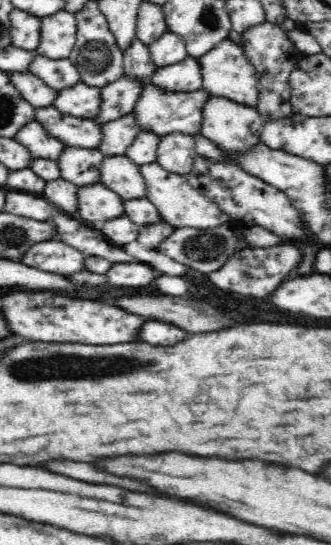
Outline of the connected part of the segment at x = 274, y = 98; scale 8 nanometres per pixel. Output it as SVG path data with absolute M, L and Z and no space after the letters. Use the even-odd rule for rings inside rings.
M266 22L262 25L252 26L248 31L242 33L241 46L248 61L256 69L256 77L258 77L259 88L261 88L258 102L256 102L256 110L265 120L278 120L293 114L290 104L289 76L304 55L289 40L286 30L287 26Z

